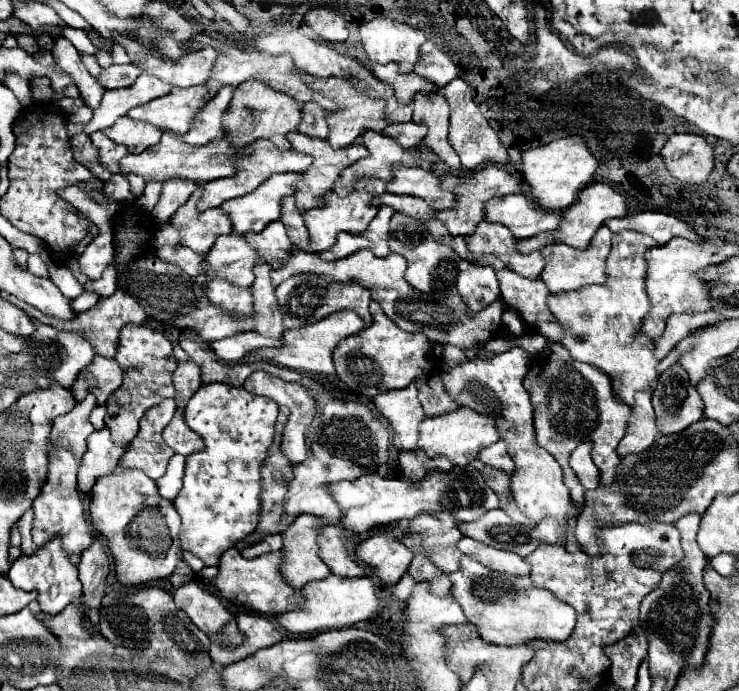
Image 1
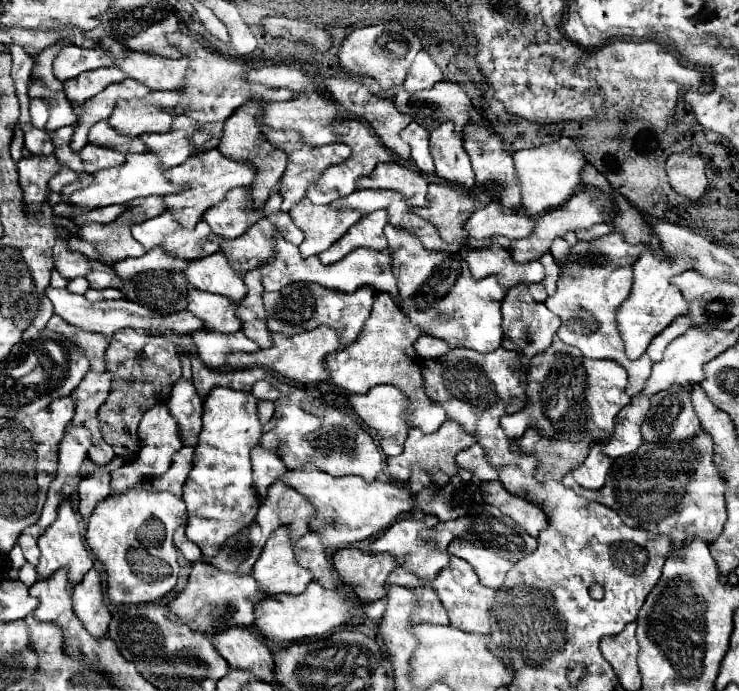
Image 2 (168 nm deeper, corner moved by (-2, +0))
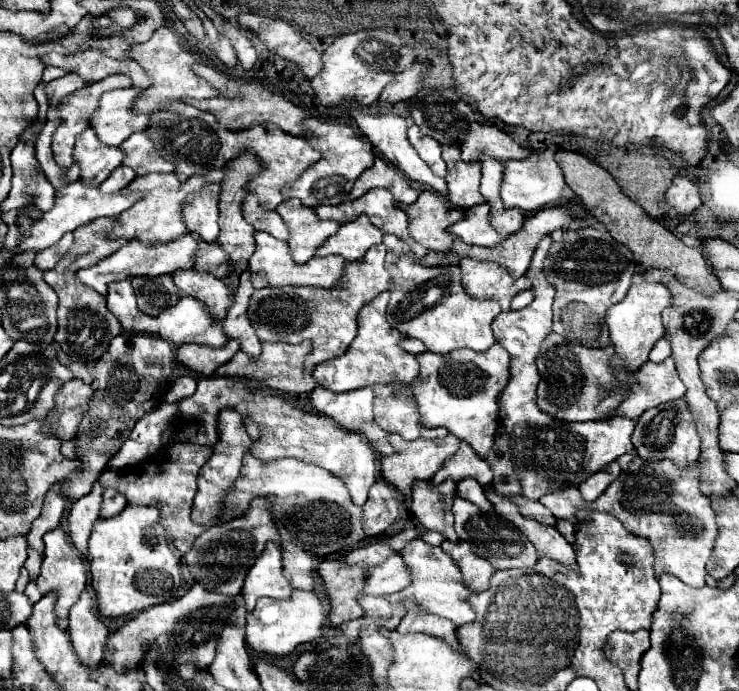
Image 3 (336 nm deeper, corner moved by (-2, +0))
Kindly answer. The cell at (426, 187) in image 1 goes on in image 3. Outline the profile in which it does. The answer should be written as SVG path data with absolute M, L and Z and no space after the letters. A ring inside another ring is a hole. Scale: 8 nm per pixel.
M375 158L373 166L357 178L353 190L343 198L343 202L357 200L359 196L363 196L371 188L389 190L399 204L411 204L419 196L419 190L415 190L407 182L407 178L399 170L395 170L395 166L389 166L383 158Z

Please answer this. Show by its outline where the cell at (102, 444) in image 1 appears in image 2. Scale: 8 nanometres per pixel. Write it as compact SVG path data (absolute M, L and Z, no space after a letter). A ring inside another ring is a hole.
M95 468L79 484L79 512L87 520L99 500L111 494L111 474L105 468Z

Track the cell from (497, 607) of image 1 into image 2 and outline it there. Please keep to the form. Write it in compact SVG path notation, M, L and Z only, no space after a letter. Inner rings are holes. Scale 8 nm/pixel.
M451 556L451 564L447 566L447 570L441 570L433 582L439 594L439 600L443 602L449 614L449 620L455 628L469 634L491 634L491 620L493 620L491 608L495 602L495 590L483 586L477 574L473 572L473 568L465 560Z

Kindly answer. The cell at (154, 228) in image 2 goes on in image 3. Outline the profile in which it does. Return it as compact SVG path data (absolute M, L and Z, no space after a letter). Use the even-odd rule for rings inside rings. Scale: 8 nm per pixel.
M187 234L181 236L177 240L171 242L161 242L161 244L143 244L139 240L131 240L125 246L121 246L117 252L113 252L111 256L99 260L97 264L91 264L87 268L81 268L77 272L77 276L91 288L95 288L99 294L107 294L107 286L115 280L125 280L125 278L133 278L133 276L159 276L159 274L173 274L175 270L185 270L189 266L193 266L193 254L195 254L195 240Z

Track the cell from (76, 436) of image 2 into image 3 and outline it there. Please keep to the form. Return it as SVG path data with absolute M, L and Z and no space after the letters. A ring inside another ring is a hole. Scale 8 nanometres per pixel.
M55 484L45 496L41 516L33 522L31 532L27 534L27 542L31 550L43 554L43 534L61 526L63 510L65 510L65 498L61 494L61 484Z

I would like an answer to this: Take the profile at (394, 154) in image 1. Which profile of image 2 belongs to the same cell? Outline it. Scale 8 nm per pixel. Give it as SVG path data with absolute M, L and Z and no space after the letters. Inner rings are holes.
M343 120L343 126L339 126L339 134L343 134L343 142L349 144L355 150L355 154L351 154L351 158L343 162L343 166L331 166L331 170L327 170L327 174L323 174L323 178L319 180L319 186L315 186L315 190L307 190L307 198L315 204L331 204L337 198L351 194L357 188L357 180L363 176L371 176L377 162L393 160L391 152L381 144L379 136L365 120Z

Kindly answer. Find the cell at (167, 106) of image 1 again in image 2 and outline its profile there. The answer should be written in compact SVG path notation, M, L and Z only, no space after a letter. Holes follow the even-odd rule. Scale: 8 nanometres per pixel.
M151 92L147 98L119 102L111 114L111 126L121 134L141 136L147 132L169 132L173 124L171 110L181 102L183 92Z

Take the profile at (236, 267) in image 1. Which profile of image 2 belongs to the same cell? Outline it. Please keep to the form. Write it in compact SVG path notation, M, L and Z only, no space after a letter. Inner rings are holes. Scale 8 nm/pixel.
M223 252L191 260L185 274L195 288L235 298L235 302L239 302L247 294L247 284L243 282L243 276L231 268Z

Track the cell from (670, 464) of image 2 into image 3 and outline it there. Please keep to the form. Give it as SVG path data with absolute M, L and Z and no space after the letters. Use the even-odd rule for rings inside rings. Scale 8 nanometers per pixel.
M639 456L631 462L631 468L623 472L603 496L595 502L581 498L577 488L565 488L561 492L541 496L541 502L555 514L557 520L571 524L579 522L579 510L599 510L617 518L631 534L647 538L655 552L655 574L673 574L693 588L705 586L705 564L713 552L717 526L715 512L707 496L699 490L699 464L691 470L679 470L673 462L647 462Z

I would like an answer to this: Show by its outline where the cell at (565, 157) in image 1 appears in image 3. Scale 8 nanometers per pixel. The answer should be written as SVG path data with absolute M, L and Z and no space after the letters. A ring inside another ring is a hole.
M551 146L543 152L535 152L525 160L507 160L503 164L503 184L501 184L501 198L505 208L519 208L523 212L535 212L545 208L547 204L561 198L565 180L555 162L557 148Z

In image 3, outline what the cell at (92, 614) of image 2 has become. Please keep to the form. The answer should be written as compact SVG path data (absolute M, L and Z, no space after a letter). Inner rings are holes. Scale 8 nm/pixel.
M85 590L71 608L69 636L79 660L89 668L97 668L99 662L103 660L109 632L99 614L91 606L93 598L89 590Z

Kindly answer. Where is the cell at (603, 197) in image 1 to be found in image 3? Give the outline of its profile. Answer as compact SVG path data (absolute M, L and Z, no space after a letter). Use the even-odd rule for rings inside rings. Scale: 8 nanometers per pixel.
M545 208L545 210L541 210L541 212L533 214L533 216L529 216L519 232L511 234L509 238L505 238L503 242L499 242L499 244L495 244L495 246L491 246L491 248L469 246L469 244L465 244L463 240L455 238L453 244L451 244L451 248L449 248L449 252L443 252L443 254L431 252L431 254L425 254L423 258L417 258L417 262L419 262L421 266L449 266L449 264L457 264L461 258L467 258L467 256L469 256L469 258L473 258L473 260L477 260L477 262L495 262L495 264L501 264L501 266L505 266L505 268L509 270L511 278L519 278L519 276L523 276L523 274L527 272L529 262L531 262L531 256L533 256L533 252L535 252L539 240L541 240L545 234L553 232L553 230L567 230L571 220L573 220L573 212L567 210L567 208Z

